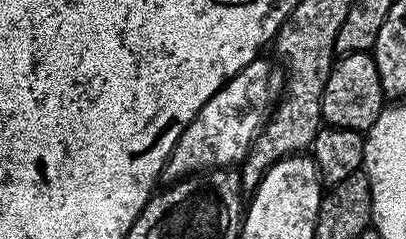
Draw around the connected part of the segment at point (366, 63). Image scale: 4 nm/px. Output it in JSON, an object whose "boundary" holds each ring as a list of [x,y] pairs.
{"boundary":[[[345,52],[333,63],[330,78],[326,78],[326,90],[322,90],[321,121],[329,128],[345,128],[355,132],[367,133],[378,122],[378,114],[386,110],[386,97],[382,82],[378,78],[378,66],[371,52]]]}

